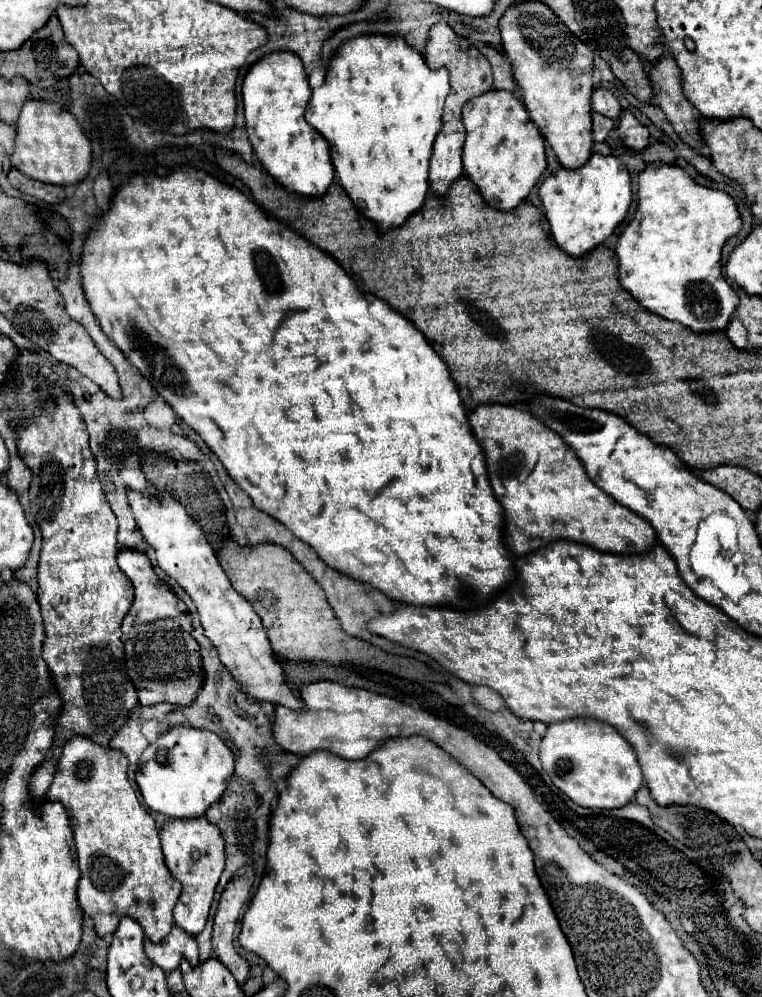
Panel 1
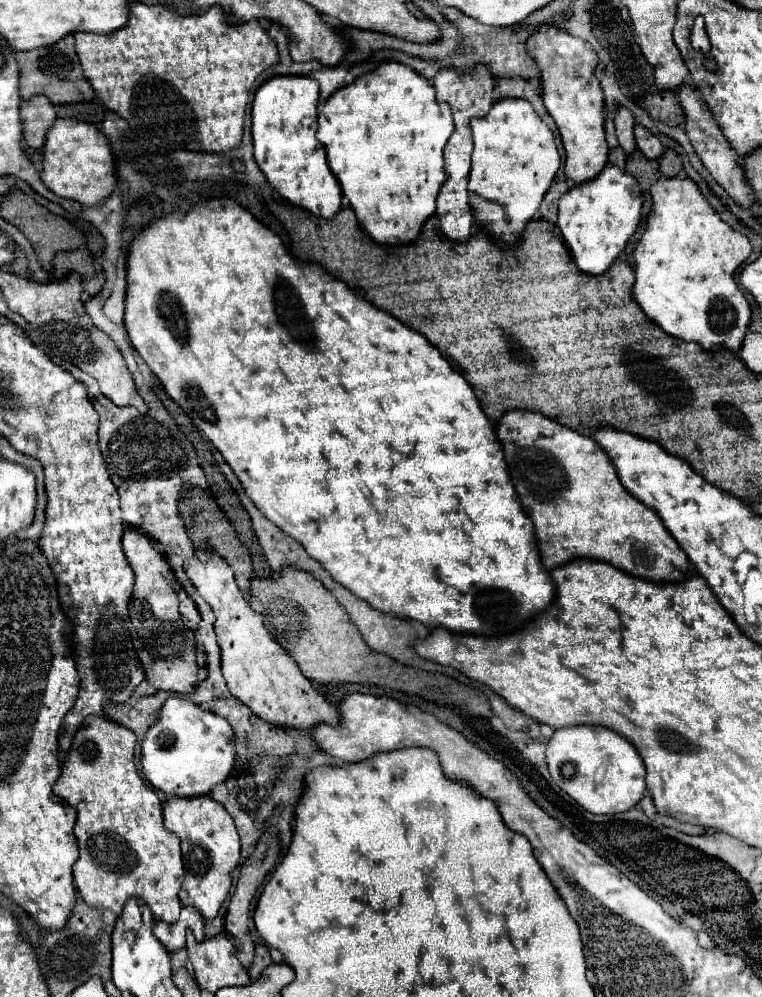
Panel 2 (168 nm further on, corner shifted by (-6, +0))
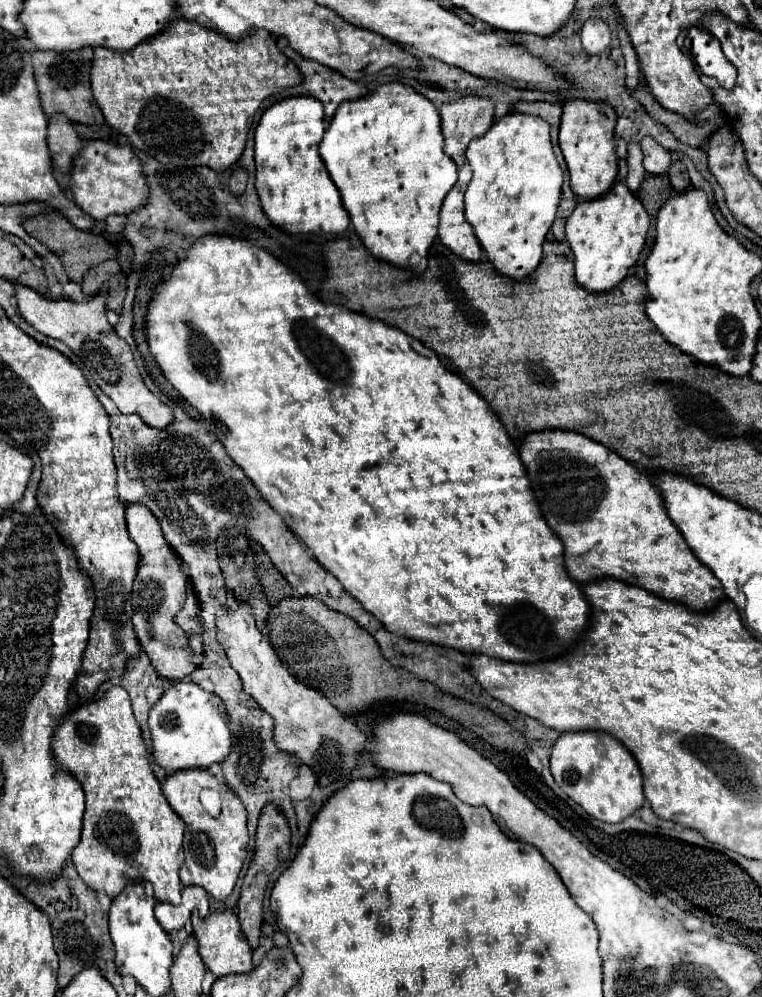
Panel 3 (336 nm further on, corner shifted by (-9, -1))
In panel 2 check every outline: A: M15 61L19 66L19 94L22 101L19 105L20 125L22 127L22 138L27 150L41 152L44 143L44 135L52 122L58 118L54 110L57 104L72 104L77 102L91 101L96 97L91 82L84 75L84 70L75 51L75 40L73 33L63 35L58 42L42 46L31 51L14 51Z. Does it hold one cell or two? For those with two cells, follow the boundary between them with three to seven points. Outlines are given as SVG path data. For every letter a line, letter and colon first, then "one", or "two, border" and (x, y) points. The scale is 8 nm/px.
A: two, border (22, 99), (42, 93), (54, 104)

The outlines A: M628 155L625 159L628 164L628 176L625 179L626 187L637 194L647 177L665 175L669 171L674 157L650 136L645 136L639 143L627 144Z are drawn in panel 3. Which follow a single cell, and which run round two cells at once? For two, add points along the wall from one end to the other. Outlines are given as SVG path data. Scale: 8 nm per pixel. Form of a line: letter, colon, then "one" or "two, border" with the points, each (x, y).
A: two, border (639, 143), (642, 153), (642, 166), (647, 174)

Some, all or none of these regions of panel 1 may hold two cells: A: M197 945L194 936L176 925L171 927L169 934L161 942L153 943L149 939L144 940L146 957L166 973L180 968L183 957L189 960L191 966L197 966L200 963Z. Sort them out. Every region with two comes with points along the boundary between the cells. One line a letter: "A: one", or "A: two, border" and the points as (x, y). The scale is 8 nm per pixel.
A: one

